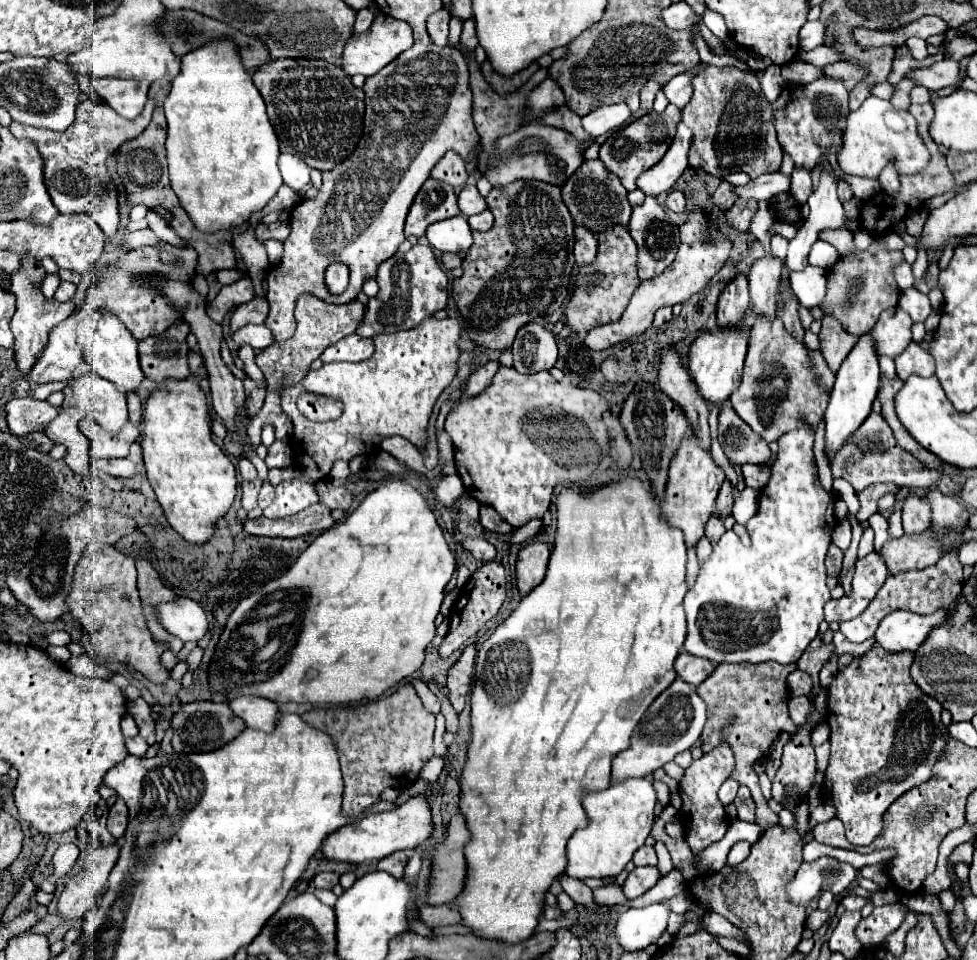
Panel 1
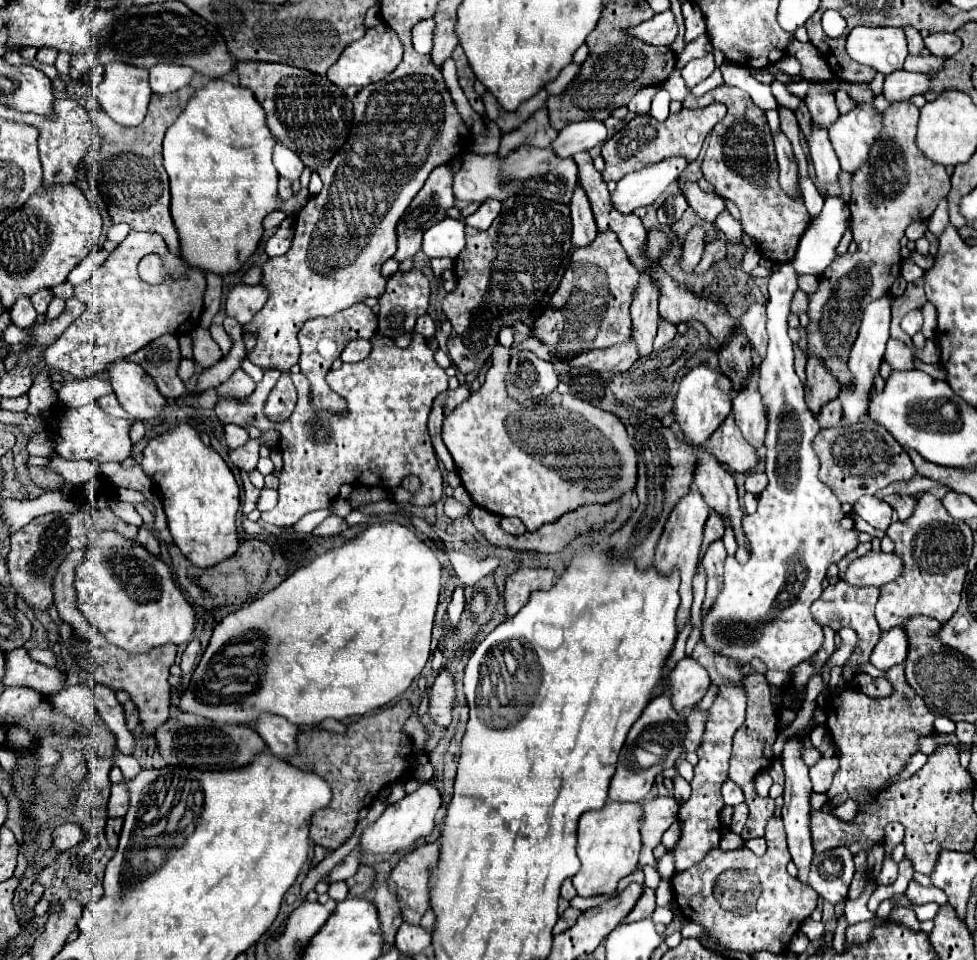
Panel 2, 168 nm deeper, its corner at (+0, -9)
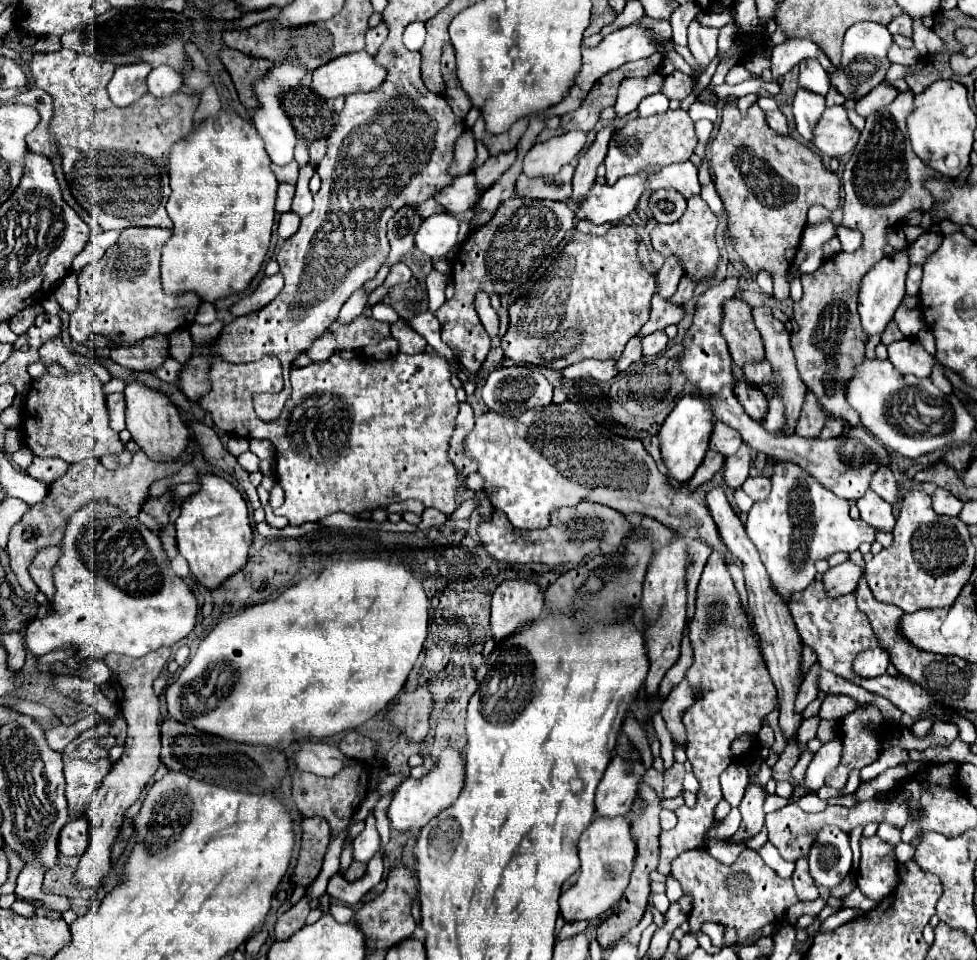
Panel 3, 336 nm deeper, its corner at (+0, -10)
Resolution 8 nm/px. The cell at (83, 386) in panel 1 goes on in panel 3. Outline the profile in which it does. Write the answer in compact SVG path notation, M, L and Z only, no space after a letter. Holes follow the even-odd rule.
M123 394L107 396L107 412L109 412L109 426L115 432L125 430L125 398L123 398Z

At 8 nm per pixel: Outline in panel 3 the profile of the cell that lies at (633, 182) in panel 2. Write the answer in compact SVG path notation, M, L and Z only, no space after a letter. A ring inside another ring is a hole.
M641 172L639 176L627 176L613 186L601 186L595 182L575 208L575 218L589 220L593 224L617 224L631 210L635 210L635 204L645 188L645 176L647 172Z

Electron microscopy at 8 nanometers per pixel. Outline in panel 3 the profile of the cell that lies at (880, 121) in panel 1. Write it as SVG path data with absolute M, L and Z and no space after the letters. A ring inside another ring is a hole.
M843 106L825 108L821 118L813 128L813 146L829 156L843 156L855 148L859 132L847 118Z

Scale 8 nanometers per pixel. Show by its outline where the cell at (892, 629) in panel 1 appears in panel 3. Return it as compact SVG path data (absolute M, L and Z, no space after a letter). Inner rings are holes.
M883 648L861 652L853 662L853 670L859 678L883 676L887 666L889 666L889 656L887 656L887 652L883 652Z

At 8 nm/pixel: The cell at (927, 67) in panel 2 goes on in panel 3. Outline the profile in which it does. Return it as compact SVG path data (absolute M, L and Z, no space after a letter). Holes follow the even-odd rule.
M893 44L889 48L889 54L887 54L889 62L895 62L895 64L901 64L901 66L911 66L920 59L920 54L913 48L899 48L897 44Z

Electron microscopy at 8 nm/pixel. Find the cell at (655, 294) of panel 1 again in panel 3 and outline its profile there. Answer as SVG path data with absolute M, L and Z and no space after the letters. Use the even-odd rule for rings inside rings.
M581 360L579 364L567 366L561 370L561 376L571 378L595 378L595 380L611 380L617 376L615 360Z

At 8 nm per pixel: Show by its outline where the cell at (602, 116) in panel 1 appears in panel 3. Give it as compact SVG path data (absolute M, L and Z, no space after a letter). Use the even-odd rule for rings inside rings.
M567 132L543 144L535 144L523 160L525 176L543 178L557 174L561 166L569 164L583 150L585 140L587 140L585 132Z

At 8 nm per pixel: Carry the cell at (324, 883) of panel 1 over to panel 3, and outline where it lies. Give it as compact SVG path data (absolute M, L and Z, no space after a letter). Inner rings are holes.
M369 816L365 822L365 830L355 838L355 854L353 858L359 862L369 862L381 848L381 838L375 828L375 818Z

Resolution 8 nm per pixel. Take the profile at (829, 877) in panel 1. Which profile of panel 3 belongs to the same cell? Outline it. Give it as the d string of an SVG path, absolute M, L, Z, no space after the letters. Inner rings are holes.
M825 826L819 830L815 844L809 850L809 872L815 884L825 888L837 886L851 870L851 846L849 836L837 826Z

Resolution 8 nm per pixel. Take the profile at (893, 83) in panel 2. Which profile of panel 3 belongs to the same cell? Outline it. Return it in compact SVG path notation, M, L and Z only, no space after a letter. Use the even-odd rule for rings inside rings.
M879 84L877 88L873 88L865 98L861 98L857 104L855 104L855 112L863 118L867 118L869 114L877 112L879 108L885 108L891 98L895 98L899 94L899 90L887 86L887 84Z

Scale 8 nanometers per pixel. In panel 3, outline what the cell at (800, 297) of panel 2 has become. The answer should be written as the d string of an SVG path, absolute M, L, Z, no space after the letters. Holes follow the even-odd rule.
M725 104L719 134L711 144L711 168L729 216L727 228L735 252L753 274L769 272L773 278L773 296L787 300L787 272L799 248L807 210L813 204L823 204L827 210L839 206L841 182L837 174L823 166L815 150L771 130L757 104L749 108L747 118L741 118L735 104Z

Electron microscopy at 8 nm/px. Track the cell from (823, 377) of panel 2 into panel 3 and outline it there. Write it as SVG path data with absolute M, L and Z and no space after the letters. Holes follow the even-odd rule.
M807 392L807 400L805 400L805 406L799 416L795 432L803 438L817 438L821 434L823 426L825 426L823 406L819 404L819 400L815 400L815 396L811 396L811 392Z

